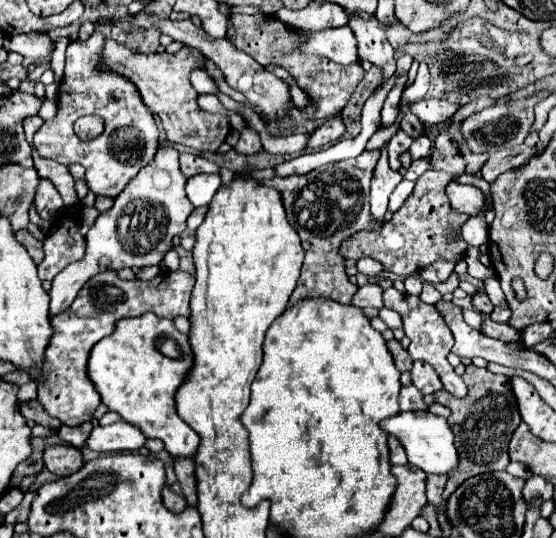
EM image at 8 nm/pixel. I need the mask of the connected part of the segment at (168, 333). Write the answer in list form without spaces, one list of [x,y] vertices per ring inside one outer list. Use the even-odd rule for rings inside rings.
[[[147,313],[141,317],[119,319],[119,323],[115,323],[115,331],[91,349],[87,375],[109,411],[119,413],[127,423],[139,427],[143,435],[161,439],[171,457],[193,457],[199,445],[199,435],[175,411],[175,391],[191,363],[193,357],[187,335],[179,333],[171,319]],[[167,339],[177,343],[179,357],[167,357],[161,353],[161,345]]]

